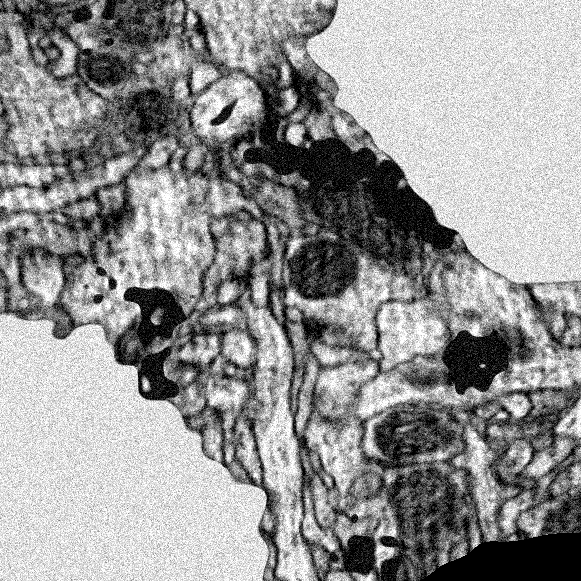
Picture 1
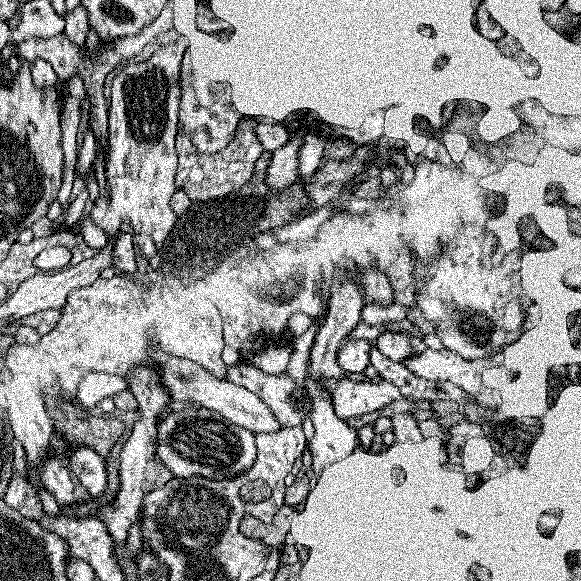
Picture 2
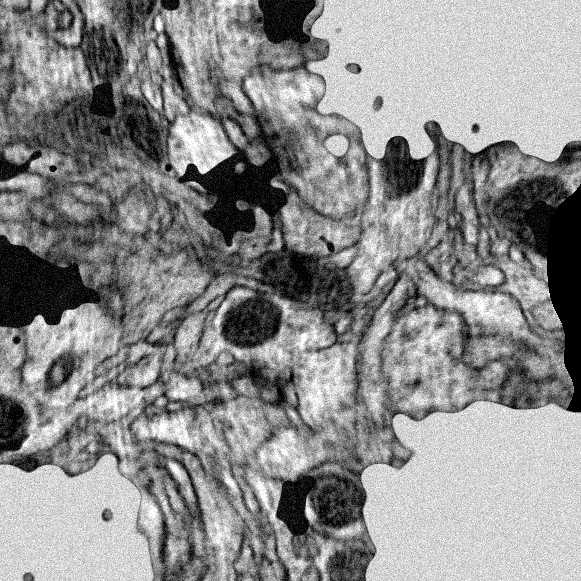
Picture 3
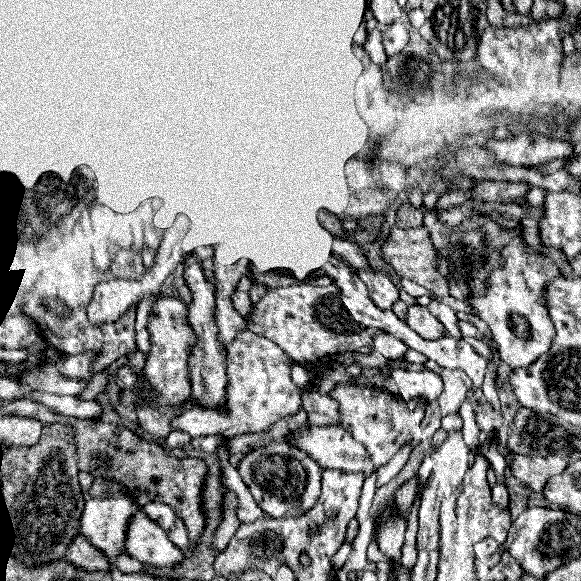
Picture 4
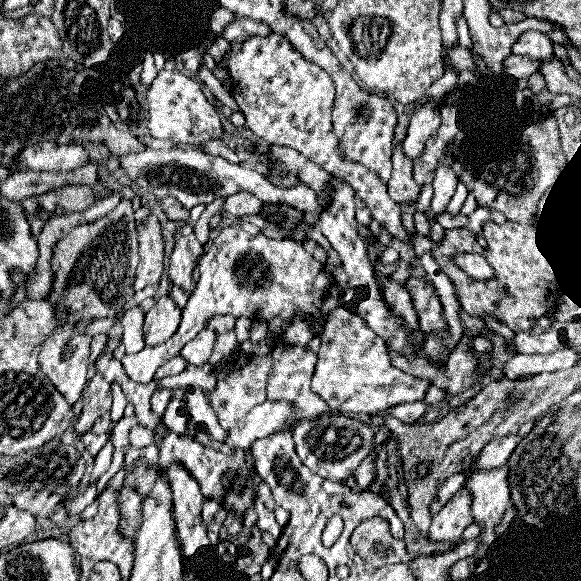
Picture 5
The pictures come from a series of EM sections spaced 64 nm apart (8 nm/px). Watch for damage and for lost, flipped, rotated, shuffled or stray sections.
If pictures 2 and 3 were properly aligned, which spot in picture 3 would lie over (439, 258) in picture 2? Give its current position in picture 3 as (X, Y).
(123, 299)

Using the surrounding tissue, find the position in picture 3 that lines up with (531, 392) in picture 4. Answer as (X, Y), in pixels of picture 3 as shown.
(37, 441)

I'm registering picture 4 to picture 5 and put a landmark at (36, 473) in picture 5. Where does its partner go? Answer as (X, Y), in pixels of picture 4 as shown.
(551, 446)

